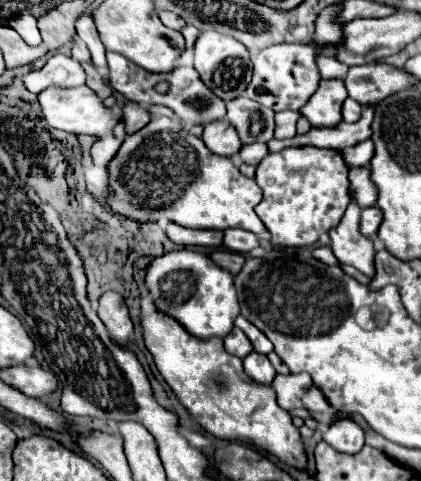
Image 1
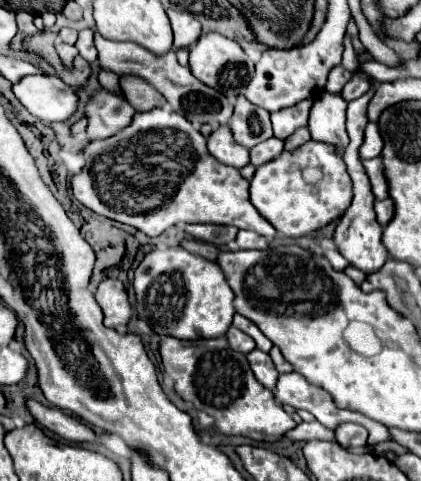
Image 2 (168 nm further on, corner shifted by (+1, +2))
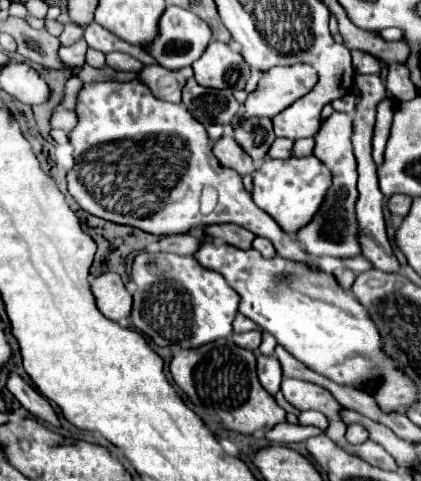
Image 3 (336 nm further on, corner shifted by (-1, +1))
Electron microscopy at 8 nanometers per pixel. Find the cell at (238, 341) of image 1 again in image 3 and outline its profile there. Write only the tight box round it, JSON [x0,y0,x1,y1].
[232,331,262,351]

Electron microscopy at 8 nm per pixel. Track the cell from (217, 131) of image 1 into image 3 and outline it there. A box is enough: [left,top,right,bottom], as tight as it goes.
[214,135,254,177]

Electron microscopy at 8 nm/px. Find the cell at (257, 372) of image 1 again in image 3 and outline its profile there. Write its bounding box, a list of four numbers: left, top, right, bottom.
[258,355,282,395]

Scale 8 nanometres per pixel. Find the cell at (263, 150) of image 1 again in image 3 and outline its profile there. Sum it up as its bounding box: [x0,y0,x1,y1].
[270,139,294,159]

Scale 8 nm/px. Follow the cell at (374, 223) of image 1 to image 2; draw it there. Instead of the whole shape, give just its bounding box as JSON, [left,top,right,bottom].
[374,198,394,226]

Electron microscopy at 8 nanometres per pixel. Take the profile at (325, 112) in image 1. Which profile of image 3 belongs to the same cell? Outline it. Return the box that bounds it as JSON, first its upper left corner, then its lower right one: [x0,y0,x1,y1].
[296,113,362,257]

